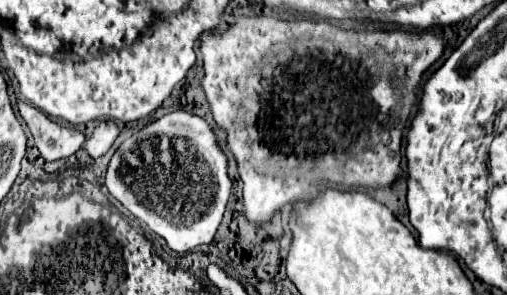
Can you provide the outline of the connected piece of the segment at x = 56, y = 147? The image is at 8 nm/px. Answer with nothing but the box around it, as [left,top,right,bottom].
[19,102,85,160]

